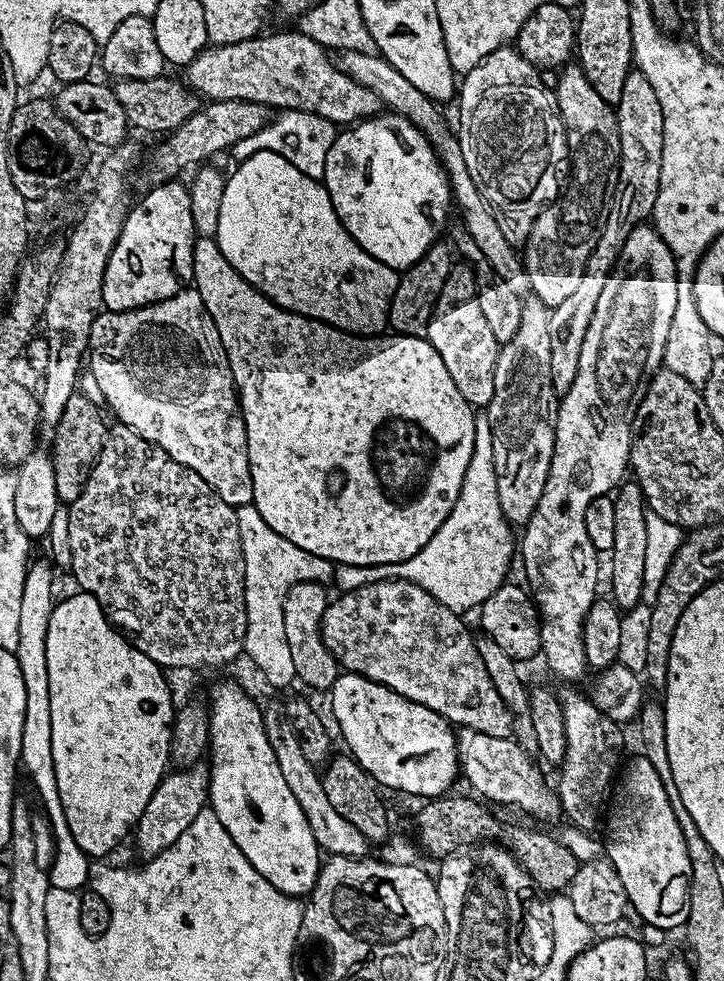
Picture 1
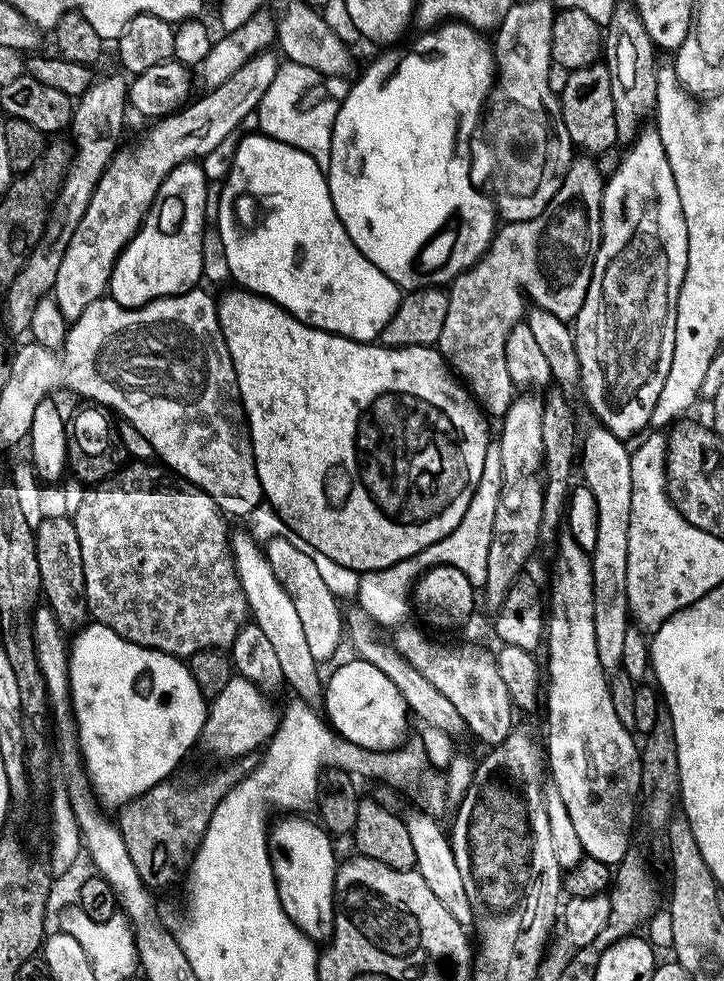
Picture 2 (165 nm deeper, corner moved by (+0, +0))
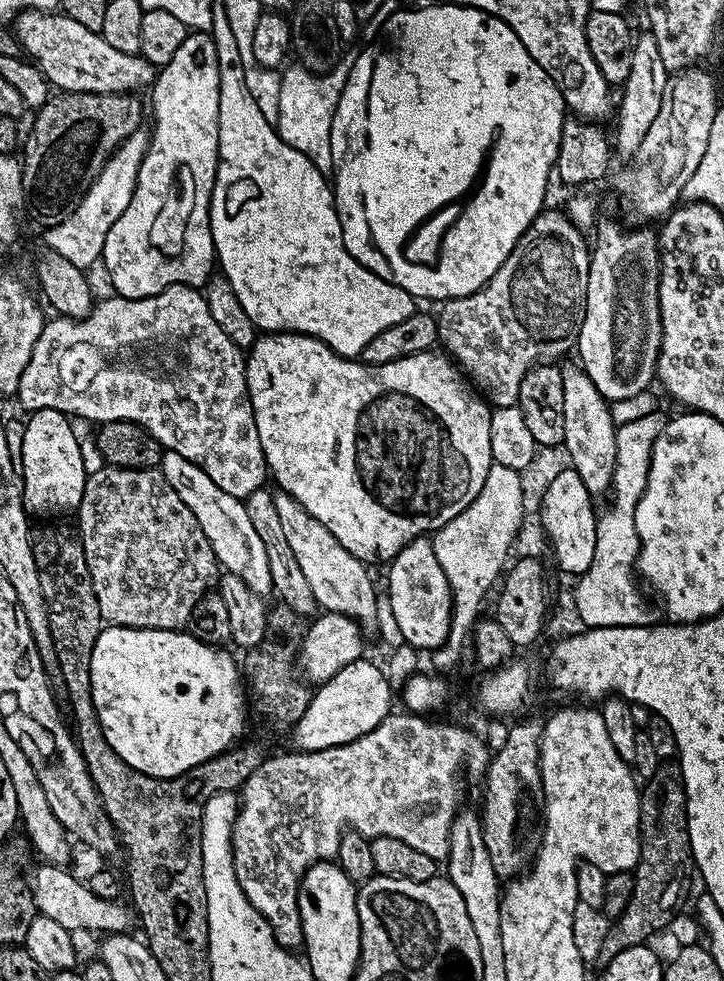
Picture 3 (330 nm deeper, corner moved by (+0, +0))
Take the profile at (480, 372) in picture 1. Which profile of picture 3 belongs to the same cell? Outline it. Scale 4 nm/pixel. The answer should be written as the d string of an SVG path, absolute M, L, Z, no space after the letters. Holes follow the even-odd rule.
M545 210L534 218L534 222L524 231L522 238L518 238L514 250L510 250L506 262L502 262L502 266L498 266L494 278L490 278L477 292L471 292L469 296L459 296L453 300L443 301L441 308L444 309L438 312L438 323L440 326L439 343L441 345L445 344L449 348L447 351L450 353L451 359L463 369L467 379L475 385L479 395L483 396L492 408L513 407L520 398L522 378L526 378L526 374L530 369L545 362L559 361L559 356L564 356L571 348L573 351L577 347L580 331L582 330L582 322L586 318L586 286L588 285L588 262L590 259L590 244L589 241L588 244L584 241L584 236L585 233L577 228L576 223L563 211L551 212L551 210Z

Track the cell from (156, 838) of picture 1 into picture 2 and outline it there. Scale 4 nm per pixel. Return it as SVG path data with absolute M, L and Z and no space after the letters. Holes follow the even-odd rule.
M233 674L211 697L208 716L204 720L204 728L198 737L208 752L217 752L224 758L239 758L255 753L255 748L267 745L279 726L281 713L278 708L264 701L264 696L257 685L251 684L246 678Z

